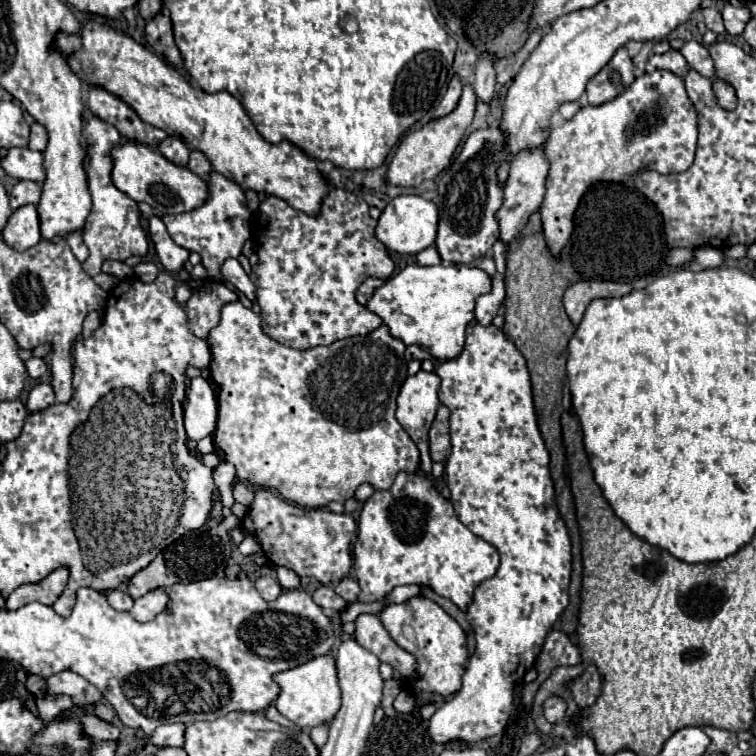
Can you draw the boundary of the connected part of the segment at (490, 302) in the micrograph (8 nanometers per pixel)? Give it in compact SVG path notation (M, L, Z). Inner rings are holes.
M492 279L492 291L484 293L476 301L476 323L478 325L492 325L494 317L498 315L504 301L504 281Z

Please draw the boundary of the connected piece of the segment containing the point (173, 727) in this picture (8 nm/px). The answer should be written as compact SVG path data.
M164 723L164 727L158 727L156 735L152 735L152 743L164 747L182 747L184 731L186 731L184 723Z

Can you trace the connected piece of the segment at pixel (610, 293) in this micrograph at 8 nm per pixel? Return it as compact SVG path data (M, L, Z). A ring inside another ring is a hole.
M578 281L564 293L564 309L574 325L584 317L584 309L598 297L622 297L632 291L630 283L618 281Z

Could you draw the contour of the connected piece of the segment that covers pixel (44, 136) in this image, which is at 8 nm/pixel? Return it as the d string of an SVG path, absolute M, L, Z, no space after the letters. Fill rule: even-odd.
M34 123L32 131L30 131L30 145L28 147L42 153L46 149L46 145L48 145L48 133L46 133L46 129L40 123Z

